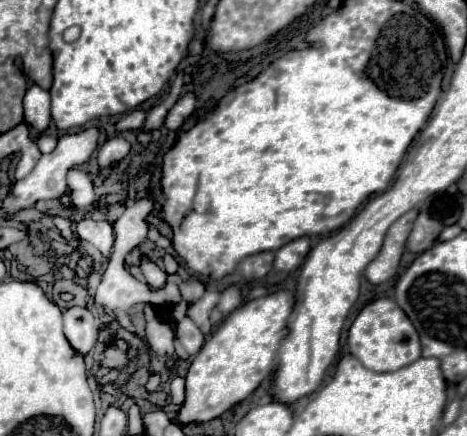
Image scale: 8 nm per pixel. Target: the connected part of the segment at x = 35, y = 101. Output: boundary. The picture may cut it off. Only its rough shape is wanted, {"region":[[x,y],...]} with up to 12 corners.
{"region":[[33,84],[25,94],[25,122],[43,132],[51,122],[49,92]]}

